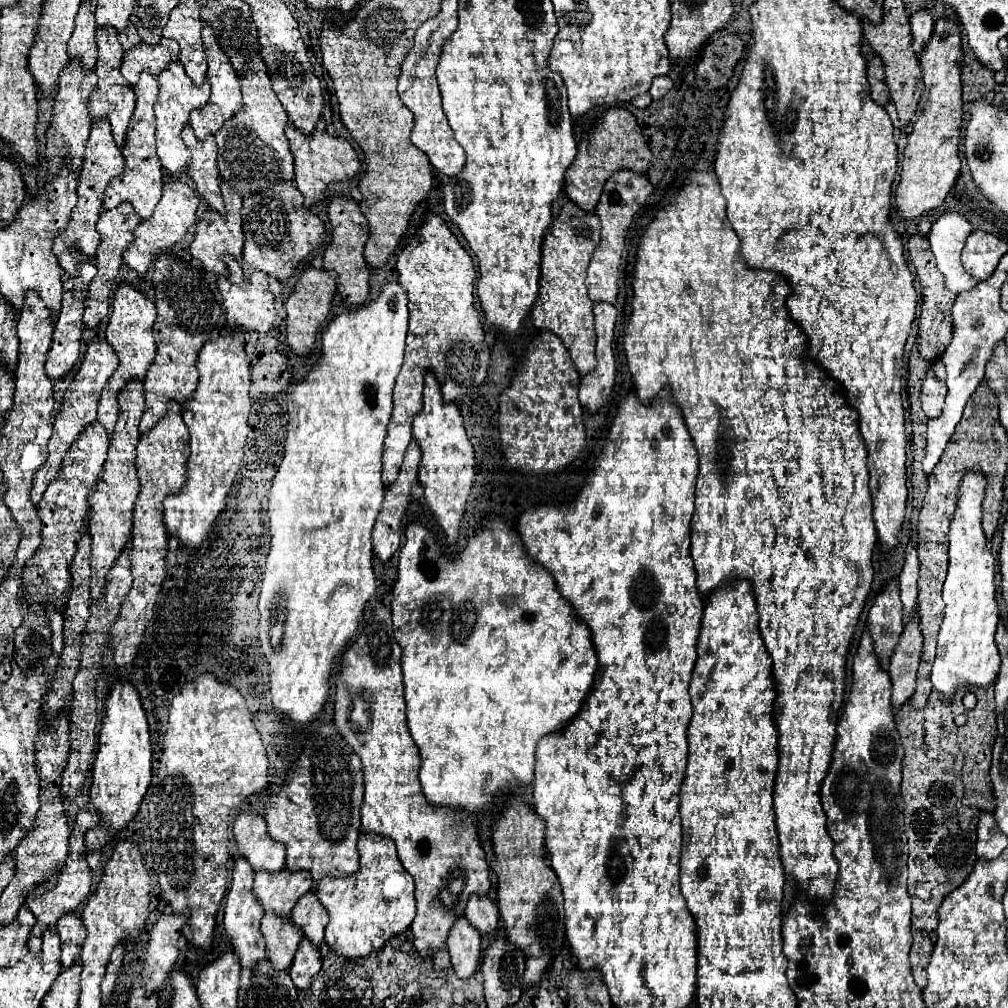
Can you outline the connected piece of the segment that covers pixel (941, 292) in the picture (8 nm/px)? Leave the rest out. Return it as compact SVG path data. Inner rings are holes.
M912 235L908 241L908 253L910 259L916 267L918 273L918 281L920 281L920 289L922 289L922 311L920 311L920 327L918 327L918 349L922 353L922 357L932 363L936 361L944 349L950 345L952 341L952 317L950 317L950 309L956 301L956 293L946 289L946 281L942 277L942 273L938 273L936 269L936 259L930 251L930 243L928 237L922 235Z

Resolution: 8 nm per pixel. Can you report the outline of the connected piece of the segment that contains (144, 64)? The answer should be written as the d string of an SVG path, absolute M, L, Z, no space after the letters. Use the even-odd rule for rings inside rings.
M162 37L158 45L146 45L142 41L124 53L120 73L126 77L130 85L136 85L142 71L148 71L156 77L162 69L166 69L170 61L178 59L178 53L180 53L180 47L174 39Z

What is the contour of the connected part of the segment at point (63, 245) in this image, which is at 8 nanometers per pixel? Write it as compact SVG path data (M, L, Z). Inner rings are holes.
M106 117L96 119L90 127L90 139L86 143L86 155L84 155L80 177L78 177L78 203L70 215L70 223L66 225L66 229L60 235L56 235L56 241L54 241L54 255L58 257L58 263L64 271L68 271L68 273L78 271L76 251L94 259L94 253L98 249L96 221L98 221L98 213L102 211L104 189L114 175L122 173L122 163L124 163L124 157L122 157L122 151L112 137L110 123L106 121Z

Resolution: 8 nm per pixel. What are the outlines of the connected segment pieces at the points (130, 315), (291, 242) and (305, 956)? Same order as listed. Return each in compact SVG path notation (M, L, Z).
M122 283L116 289L114 295L114 303L112 303L112 313L110 313L110 321L106 327L106 341L112 345L112 349L116 351L120 365L114 371L114 375L110 377L110 381L106 383L102 395L100 395L100 405L98 405L98 421L106 427L108 435L114 429L114 421L118 419L118 391L132 379L144 379L146 369L150 367L150 363L156 357L156 341L152 335L152 325L156 319L156 305L140 291L136 291L132 285Z
M278 181L268 189L260 189L258 193L244 197L242 231L242 269L246 273L264 271L280 281L292 277L296 267L308 259L312 249L328 243L328 233L322 219L304 207L302 193L298 193L294 181Z
M302 939L298 945L298 951L294 955L292 967L290 967L290 977L298 989L306 989L312 981L314 975L318 975L322 967L322 959L318 953L318 947L310 943L310 939Z

